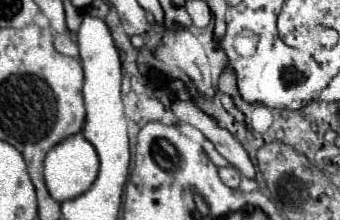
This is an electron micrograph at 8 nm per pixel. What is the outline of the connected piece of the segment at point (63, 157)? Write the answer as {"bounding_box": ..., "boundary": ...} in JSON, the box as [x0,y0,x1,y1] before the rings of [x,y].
{"bounding_box":[45,133,99,203],"boundary":[[[75,133],[71,137],[63,139],[59,145],[55,145],[55,149],[51,149],[47,153],[47,157],[45,157],[45,183],[47,183],[51,197],[55,197],[61,203],[61,201],[73,199],[73,197],[81,195],[83,191],[87,191],[97,177],[97,169],[99,169],[99,159],[97,159],[93,145],[81,133]]]}

